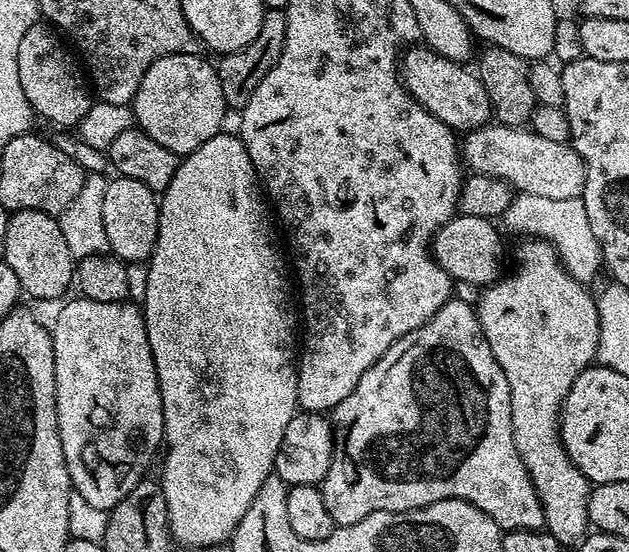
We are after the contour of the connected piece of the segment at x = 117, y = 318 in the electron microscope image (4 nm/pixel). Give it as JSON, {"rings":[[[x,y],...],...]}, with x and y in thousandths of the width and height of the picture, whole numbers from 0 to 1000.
{"rings":[[[129,534],[119,536],[119,545],[111,545],[86,574],[83,587],[83,609],[86,612],[86,685],[89,687],[89,745],[92,746],[92,779],[95,781],[95,803],[102,810],[102,832],[108,846],[111,877],[116,891],[126,893],[146,911],[148,918],[167,922],[170,926],[184,918],[210,882],[216,882],[221,871],[234,862],[232,848],[238,842],[238,833],[245,828],[251,806],[259,804],[264,775],[261,774],[261,745],[258,743],[258,717],[251,699],[251,681],[248,679],[248,658],[242,650],[242,629],[235,621],[232,605],[232,585],[229,567],[224,558],[207,553],[205,543],[178,545],[175,549],[159,549],[153,542],[140,542]]]}

